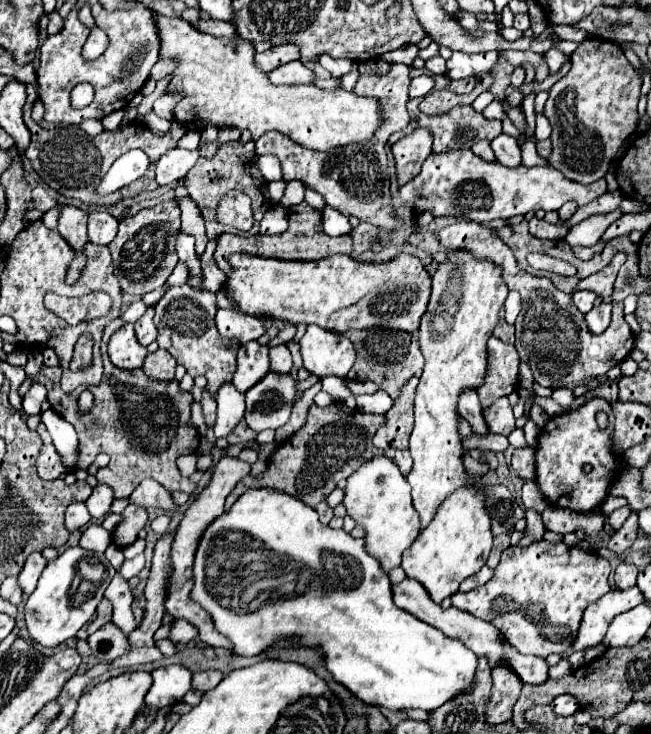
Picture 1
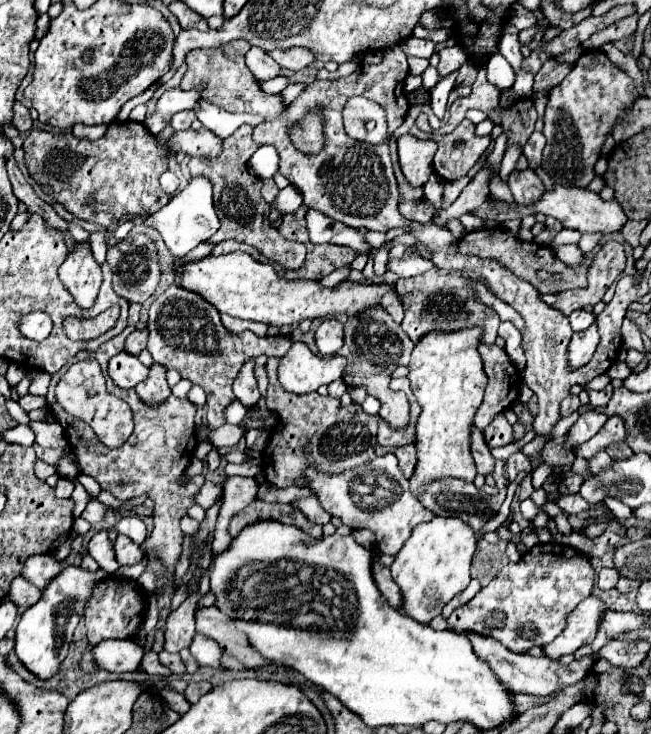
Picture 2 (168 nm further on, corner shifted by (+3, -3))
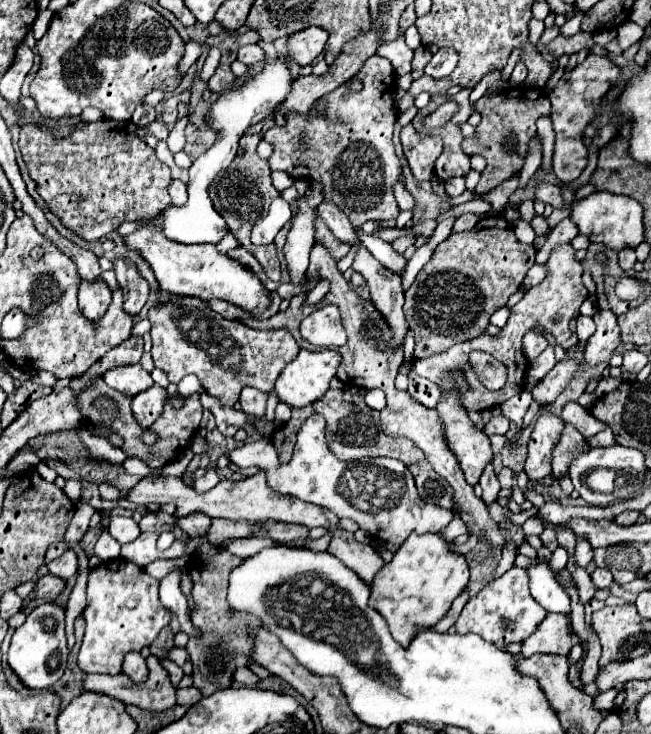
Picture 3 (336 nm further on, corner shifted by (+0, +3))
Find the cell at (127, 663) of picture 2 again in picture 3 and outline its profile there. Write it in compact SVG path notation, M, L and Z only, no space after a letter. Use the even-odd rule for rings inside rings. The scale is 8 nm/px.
M130 652L124 658L124 674L128 674L134 682L144 682L148 678L148 666L146 666L146 660L142 658L142 654Z

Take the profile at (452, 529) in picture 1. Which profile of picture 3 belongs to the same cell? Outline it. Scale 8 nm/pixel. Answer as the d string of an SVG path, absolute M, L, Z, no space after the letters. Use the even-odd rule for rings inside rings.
M424 534L424 536L408 536L408 540L396 550L392 562L388 562L374 578L370 586L370 600L368 606L378 610L386 620L390 620L390 630L394 630L394 640L408 648L412 638L420 630L432 628L440 622L452 600L462 594L468 582L468 564L464 556L454 554L448 550L446 544L438 534Z

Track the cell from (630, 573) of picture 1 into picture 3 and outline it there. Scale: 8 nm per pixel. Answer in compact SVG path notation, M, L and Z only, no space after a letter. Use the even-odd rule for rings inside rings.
M596 568L592 572L592 582L594 582L596 588L602 588L604 590L604 588L608 588L612 584L612 574L606 568Z

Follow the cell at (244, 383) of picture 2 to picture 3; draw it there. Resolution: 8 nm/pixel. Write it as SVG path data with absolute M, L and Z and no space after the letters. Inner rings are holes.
M244 388L240 396L240 408L244 410L244 414L248 414L248 424L254 424L266 414L266 400L268 394L256 392L254 388Z

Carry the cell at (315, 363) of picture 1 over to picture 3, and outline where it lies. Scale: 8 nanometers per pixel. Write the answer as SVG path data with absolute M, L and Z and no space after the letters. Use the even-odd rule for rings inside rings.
M300 350L296 360L292 364L288 364L288 368L284 368L284 372L276 380L274 394L276 394L278 402L288 404L290 408L304 408L308 404L314 404L316 400L320 400L326 394L330 380L334 378L338 366L340 366L340 354L334 350L320 350L320 352Z

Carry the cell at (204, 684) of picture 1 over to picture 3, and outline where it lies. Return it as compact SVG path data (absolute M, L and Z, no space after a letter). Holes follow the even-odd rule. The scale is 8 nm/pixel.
M190 686L190 688L178 688L178 692L176 692L176 700L182 706L194 706L200 698L202 698L202 692L198 688L194 688L194 686Z

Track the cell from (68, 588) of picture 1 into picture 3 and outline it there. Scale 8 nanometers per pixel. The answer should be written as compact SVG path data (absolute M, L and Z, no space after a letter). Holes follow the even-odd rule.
M42 604L34 608L28 614L26 622L12 634L8 664L26 688L44 690L60 680L60 676L66 670L66 662L68 662L68 648L64 636L64 610L54 604Z

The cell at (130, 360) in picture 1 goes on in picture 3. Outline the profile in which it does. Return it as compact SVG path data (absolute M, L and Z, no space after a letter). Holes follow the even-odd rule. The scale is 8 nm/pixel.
M140 364L112 368L112 372L104 374L104 382L110 388L114 388L114 390L122 392L124 396L130 396L130 398L134 398L136 394L148 390L154 384L150 374Z

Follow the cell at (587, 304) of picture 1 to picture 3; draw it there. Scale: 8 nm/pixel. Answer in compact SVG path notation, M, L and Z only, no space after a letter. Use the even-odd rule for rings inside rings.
M578 316L578 320L576 320L576 336L578 336L580 342L586 342L594 334L594 330L596 330L596 324L594 324L594 320L590 316Z

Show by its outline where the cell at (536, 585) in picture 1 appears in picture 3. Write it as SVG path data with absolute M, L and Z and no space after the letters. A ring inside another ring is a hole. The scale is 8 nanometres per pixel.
M514 566L502 578L486 584L484 590L480 590L474 598L468 600L468 604L464 606L462 614L458 616L454 628L458 634L472 632L472 634L478 634L484 640L496 644L498 648L504 648L510 642L522 642L524 638L528 638L536 630L536 624L540 624L540 620L546 614L548 612L530 596L528 572Z

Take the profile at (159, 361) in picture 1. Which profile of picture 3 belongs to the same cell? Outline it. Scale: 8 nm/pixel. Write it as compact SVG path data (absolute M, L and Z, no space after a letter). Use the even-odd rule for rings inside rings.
M152 386L150 390L142 392L132 400L132 414L142 428L150 428L152 422L162 414L166 390L160 386Z

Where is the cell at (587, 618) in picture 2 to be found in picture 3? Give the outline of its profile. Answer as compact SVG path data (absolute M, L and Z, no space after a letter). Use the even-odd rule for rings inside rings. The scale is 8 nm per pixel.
M548 614L526 640L522 640L522 656L532 654L568 654L578 644L578 634L568 632L570 620L562 614Z

